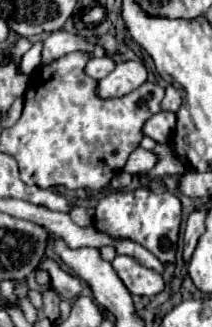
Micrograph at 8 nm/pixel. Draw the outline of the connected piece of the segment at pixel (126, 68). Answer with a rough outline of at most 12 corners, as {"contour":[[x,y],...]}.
{"contour":[[123,61],[97,85],[121,97],[147,81],[143,61]]}

